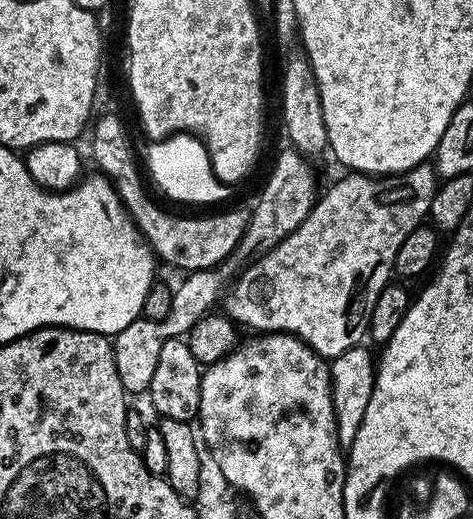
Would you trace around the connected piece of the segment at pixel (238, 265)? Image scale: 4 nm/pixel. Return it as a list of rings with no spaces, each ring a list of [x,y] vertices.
[[[286,149],[280,152],[279,159],[259,194],[259,203],[256,204],[255,211],[250,211],[245,232],[230,256],[212,270],[190,271],[184,277],[187,279],[179,287],[174,287],[172,308],[166,318],[158,322],[140,316],[133,324],[129,324],[129,328],[121,328],[121,332],[114,335],[111,344],[113,360],[117,364],[117,376],[121,376],[121,384],[128,395],[146,395],[150,391],[153,372],[157,369],[158,358],[161,357],[161,344],[165,344],[165,340],[170,338],[183,338],[191,331],[193,324],[197,324],[197,320],[212,313],[218,307],[215,306],[218,302],[220,305],[232,279],[242,274],[261,256],[277,248],[277,244],[281,244],[285,236],[292,234],[315,207],[317,193],[315,194],[315,174],[310,166],[312,163],[298,150]]]

